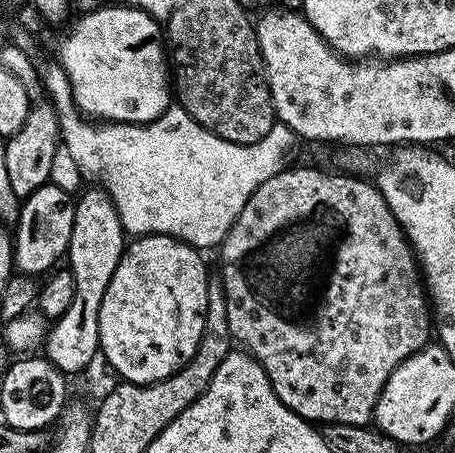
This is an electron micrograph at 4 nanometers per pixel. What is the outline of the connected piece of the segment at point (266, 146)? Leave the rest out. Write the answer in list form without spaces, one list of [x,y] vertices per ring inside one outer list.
[[[40,56],[36,60],[36,72],[40,75],[40,80],[44,83],[44,88],[48,91],[51,104],[55,106],[56,111],[60,113],[60,138],[62,141],[63,151],[68,151],[68,156],[85,172],[88,176],[93,176],[93,181],[99,182],[104,191],[107,192],[109,198],[114,202],[114,206],[118,210],[118,218],[122,222],[125,233],[129,237],[137,236],[173,236],[176,240],[184,240],[187,244],[192,245],[197,250],[205,250],[204,248],[215,249],[226,238],[226,234],[230,230],[230,226],[234,226],[234,222],[238,218],[238,214],[242,214],[242,206],[246,206],[246,202],[254,194],[254,190],[258,190],[258,186],[262,186],[262,182],[266,182],[275,172],[281,171],[282,165],[285,163],[284,152],[288,152],[292,148],[292,140],[294,134],[284,124],[277,122],[270,130],[270,134],[266,134],[266,138],[262,138],[253,144],[235,144],[234,142],[226,142],[222,138],[218,138],[210,130],[203,128],[198,122],[194,122],[194,118],[190,118],[190,114],[186,114],[186,110],[179,106],[170,106],[165,112],[152,120],[149,124],[113,124],[111,122],[93,122],[91,119],[85,118],[80,109],[77,108],[74,98],[72,97],[72,87],[68,81],[68,75],[64,72],[64,67],[59,59],[52,58],[47,60],[46,57]]]

